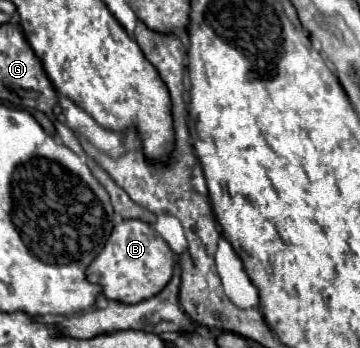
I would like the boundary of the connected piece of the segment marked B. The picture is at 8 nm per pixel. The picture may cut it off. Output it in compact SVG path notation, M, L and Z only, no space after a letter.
M127 219L113 229L103 251L89 265L87 279L101 285L107 299L139 303L157 295L157 291L161 291L169 283L173 269L175 253L171 251L169 243L149 223L141 219Z

